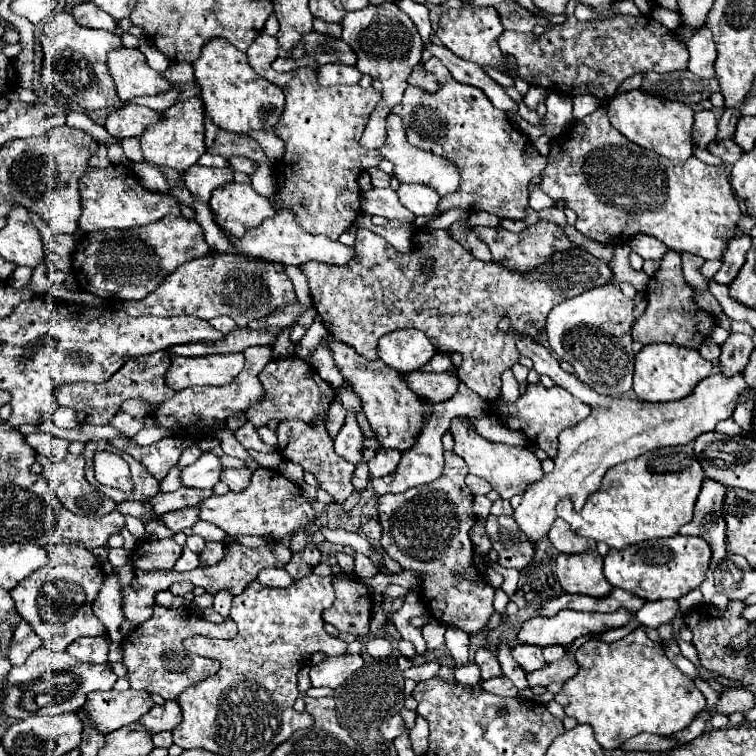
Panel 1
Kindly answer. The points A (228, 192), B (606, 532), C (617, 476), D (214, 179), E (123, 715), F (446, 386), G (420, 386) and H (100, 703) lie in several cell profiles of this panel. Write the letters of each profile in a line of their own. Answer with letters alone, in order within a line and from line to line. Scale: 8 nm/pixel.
A
B C
D
E H
F G

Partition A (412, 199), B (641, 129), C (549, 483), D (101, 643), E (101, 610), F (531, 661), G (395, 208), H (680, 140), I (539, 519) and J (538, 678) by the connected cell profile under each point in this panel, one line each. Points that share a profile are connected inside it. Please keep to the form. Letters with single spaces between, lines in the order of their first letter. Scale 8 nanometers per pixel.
A
B H
C I
D
E
F
G
J

